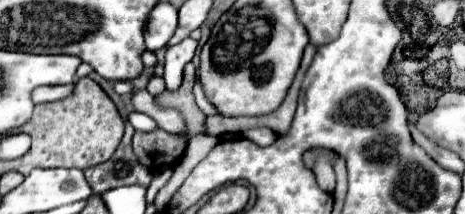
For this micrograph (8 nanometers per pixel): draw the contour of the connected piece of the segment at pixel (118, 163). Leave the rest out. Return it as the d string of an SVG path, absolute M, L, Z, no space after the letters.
M126 122L126 132L116 148L114 156L98 166L86 168L86 180L92 186L94 192L106 192L110 188L126 186L126 184L144 184L148 186L152 180L152 172L146 166L140 166L132 152L132 136L134 128L130 122Z

